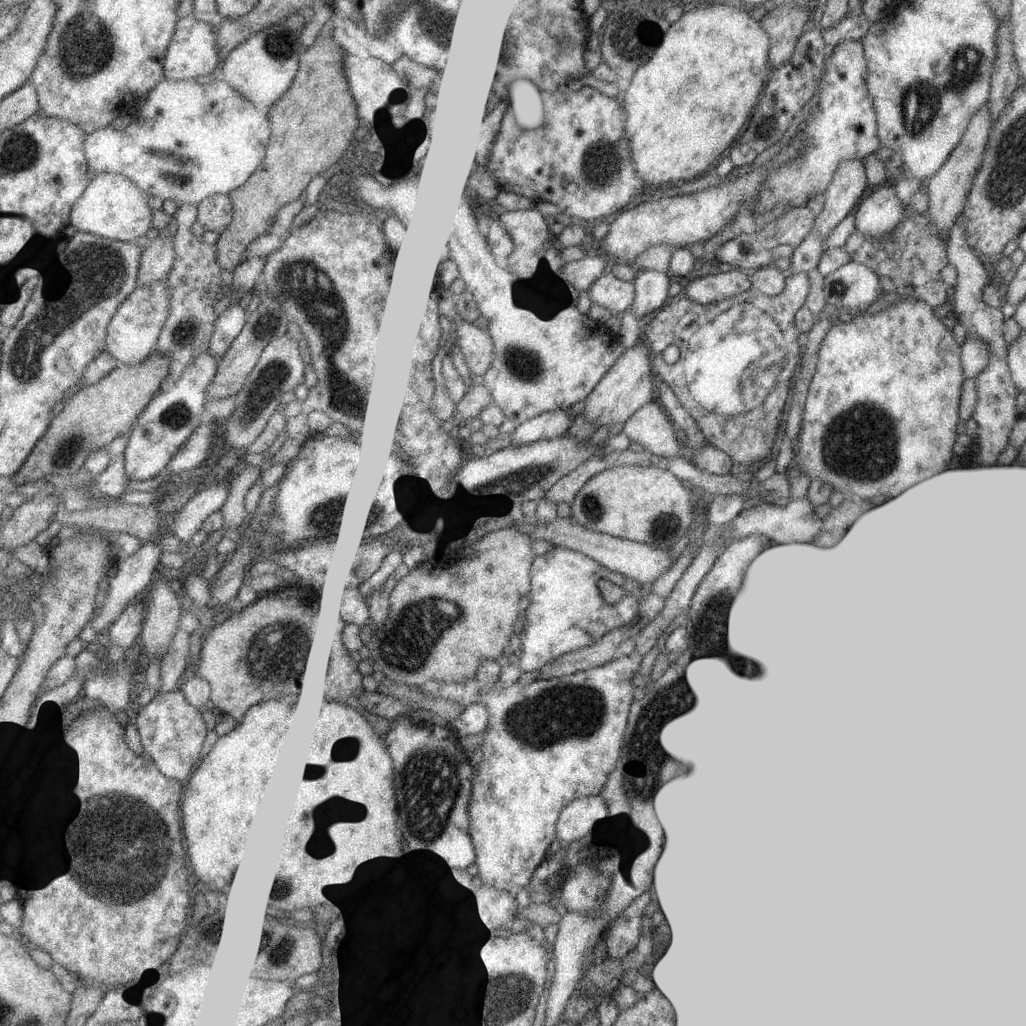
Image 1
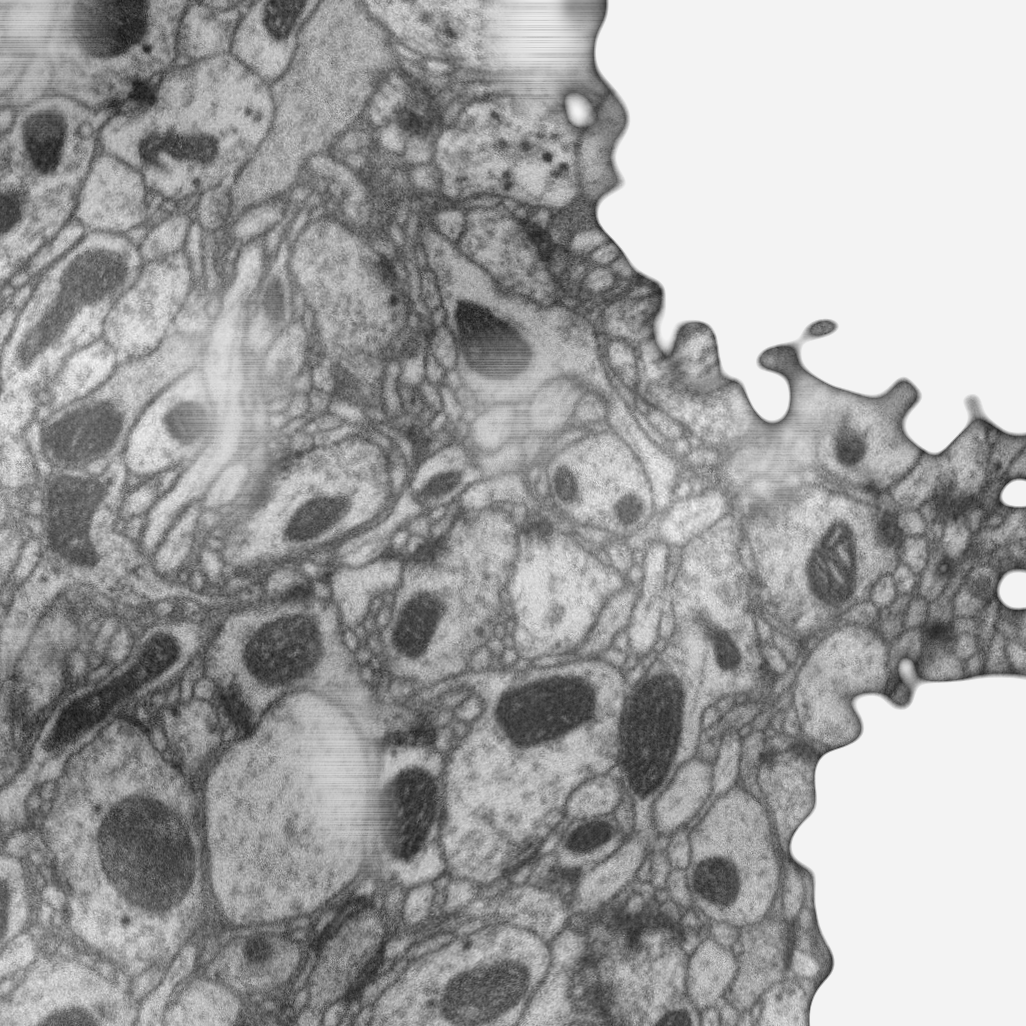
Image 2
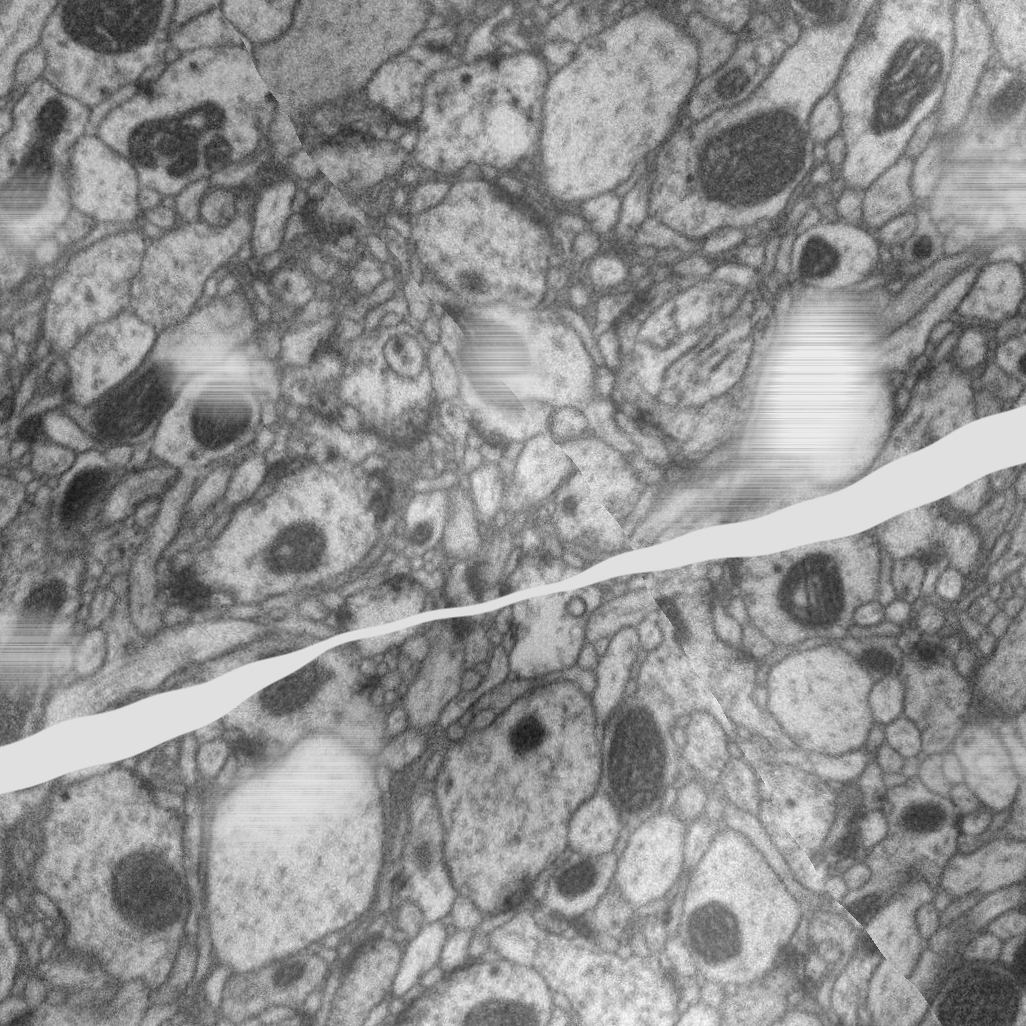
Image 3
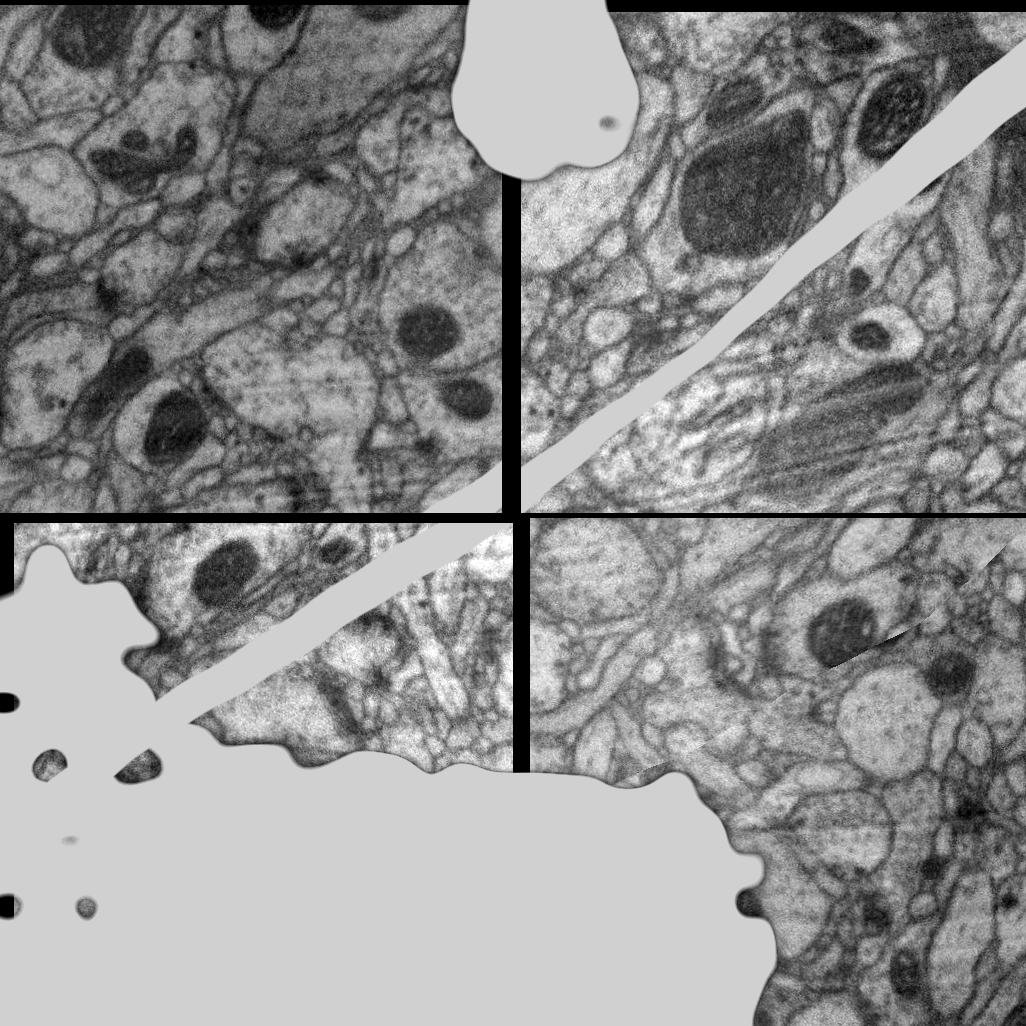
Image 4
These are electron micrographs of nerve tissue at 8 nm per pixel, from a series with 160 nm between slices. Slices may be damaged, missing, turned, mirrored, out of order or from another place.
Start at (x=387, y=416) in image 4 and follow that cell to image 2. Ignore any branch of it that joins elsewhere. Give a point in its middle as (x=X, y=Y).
(x=444, y=347)

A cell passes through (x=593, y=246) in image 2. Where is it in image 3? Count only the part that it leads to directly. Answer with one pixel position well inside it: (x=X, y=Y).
(x=602, y=213)

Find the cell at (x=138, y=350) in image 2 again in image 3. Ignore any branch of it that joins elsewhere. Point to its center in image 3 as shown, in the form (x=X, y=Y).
(x=175, y=275)

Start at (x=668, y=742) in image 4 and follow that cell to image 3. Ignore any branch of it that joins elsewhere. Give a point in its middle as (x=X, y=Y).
(x=706, y=753)

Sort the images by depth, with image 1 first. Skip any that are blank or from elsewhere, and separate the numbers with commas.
1, 2, 3, 4

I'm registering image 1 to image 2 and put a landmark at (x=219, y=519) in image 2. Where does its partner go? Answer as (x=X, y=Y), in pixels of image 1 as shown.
(x=210, y=521)

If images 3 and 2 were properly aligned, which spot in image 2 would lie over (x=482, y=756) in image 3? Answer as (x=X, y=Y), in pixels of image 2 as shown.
(x=476, y=738)

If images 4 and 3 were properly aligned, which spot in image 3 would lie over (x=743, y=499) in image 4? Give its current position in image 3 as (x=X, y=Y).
(x=729, y=416)

